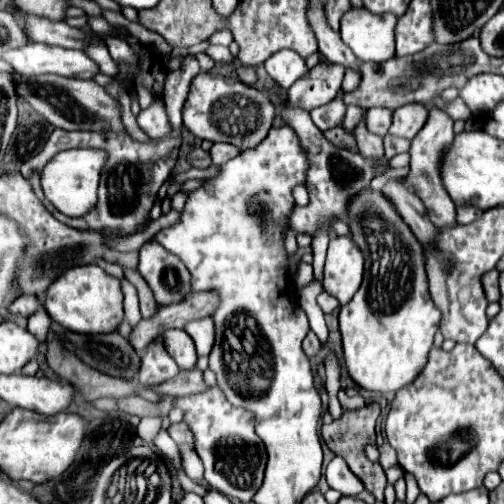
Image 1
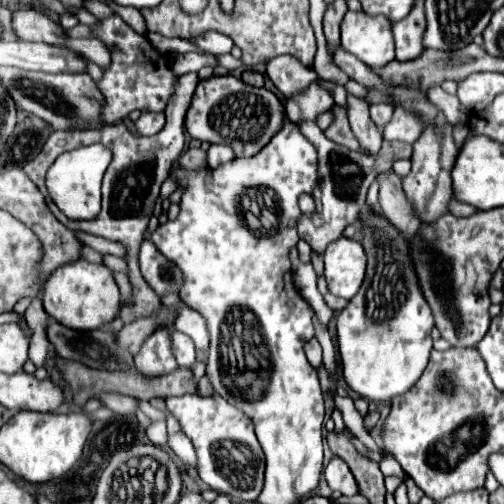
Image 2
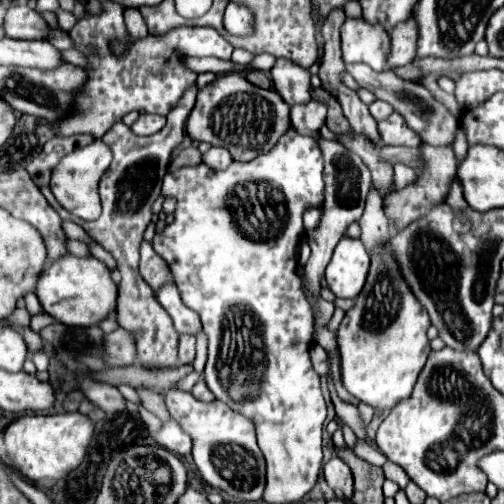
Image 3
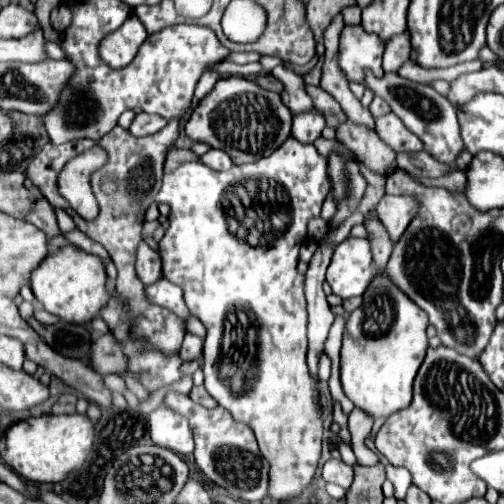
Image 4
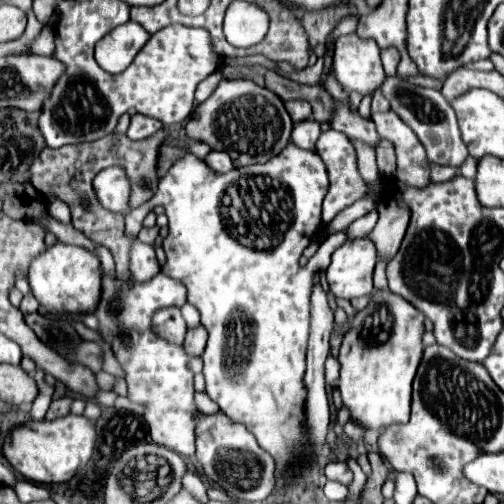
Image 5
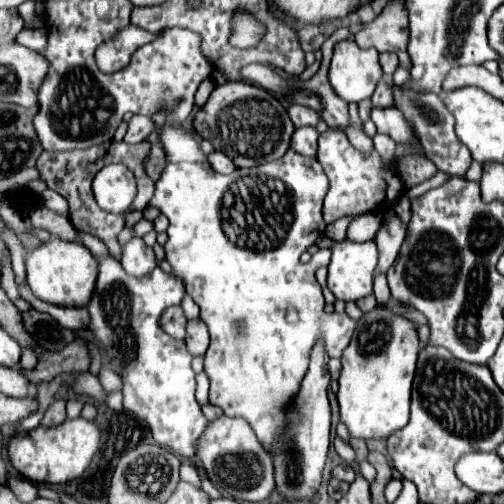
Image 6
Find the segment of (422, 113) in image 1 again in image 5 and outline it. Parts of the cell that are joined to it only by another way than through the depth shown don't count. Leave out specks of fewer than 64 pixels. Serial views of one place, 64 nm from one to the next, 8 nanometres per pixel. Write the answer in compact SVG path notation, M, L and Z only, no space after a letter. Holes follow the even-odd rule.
M392 110L372 114L372 122L376 124L380 138L386 138L396 146L396 156L398 156L396 178L410 186L418 186L418 188L428 186L430 162L416 134Z

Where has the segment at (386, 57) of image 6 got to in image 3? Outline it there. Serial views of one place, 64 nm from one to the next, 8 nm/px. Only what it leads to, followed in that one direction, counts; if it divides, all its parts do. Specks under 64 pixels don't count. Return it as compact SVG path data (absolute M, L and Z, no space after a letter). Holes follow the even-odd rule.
M412 18L398 24L390 32L390 54L386 62L390 70L410 64L416 58L416 38L418 38L418 28L412 22Z

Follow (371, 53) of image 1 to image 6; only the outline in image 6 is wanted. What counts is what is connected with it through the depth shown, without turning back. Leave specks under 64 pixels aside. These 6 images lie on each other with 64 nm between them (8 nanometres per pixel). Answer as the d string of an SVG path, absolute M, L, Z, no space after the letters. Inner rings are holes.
M342 40L334 48L328 80L332 90L346 102L362 102L372 96L382 76L378 52L374 48L360 50L354 40Z

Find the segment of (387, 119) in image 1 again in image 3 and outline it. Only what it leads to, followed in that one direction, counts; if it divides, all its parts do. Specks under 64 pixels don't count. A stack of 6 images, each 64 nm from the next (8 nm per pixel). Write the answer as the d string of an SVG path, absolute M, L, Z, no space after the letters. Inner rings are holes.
M374 100L374 102L370 104L370 114L374 116L374 120L376 120L376 122L380 122L380 120L388 118L392 112L394 112L394 110L392 110L392 106L390 106L388 102L384 102L384 100Z

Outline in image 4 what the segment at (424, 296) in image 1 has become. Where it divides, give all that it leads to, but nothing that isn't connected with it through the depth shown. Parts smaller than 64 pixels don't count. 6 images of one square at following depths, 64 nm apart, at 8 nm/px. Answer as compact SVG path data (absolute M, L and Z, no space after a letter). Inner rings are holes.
M386 274L374 276L364 292L364 304L346 318L340 352L340 382L356 408L374 420L388 418L412 400L412 382L426 356L428 316L400 292Z

